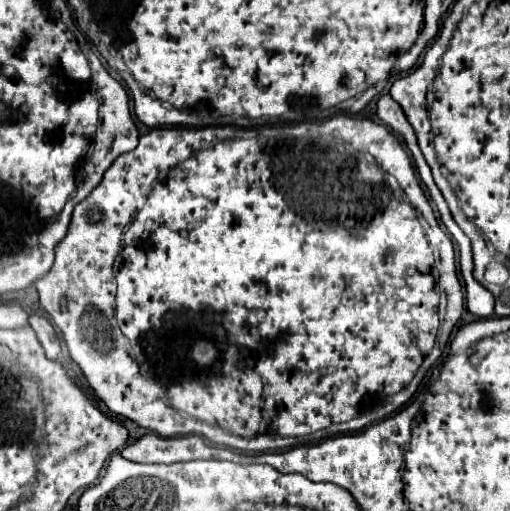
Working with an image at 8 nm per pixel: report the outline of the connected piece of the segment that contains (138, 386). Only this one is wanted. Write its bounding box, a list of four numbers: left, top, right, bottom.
[36,96,464,452]

